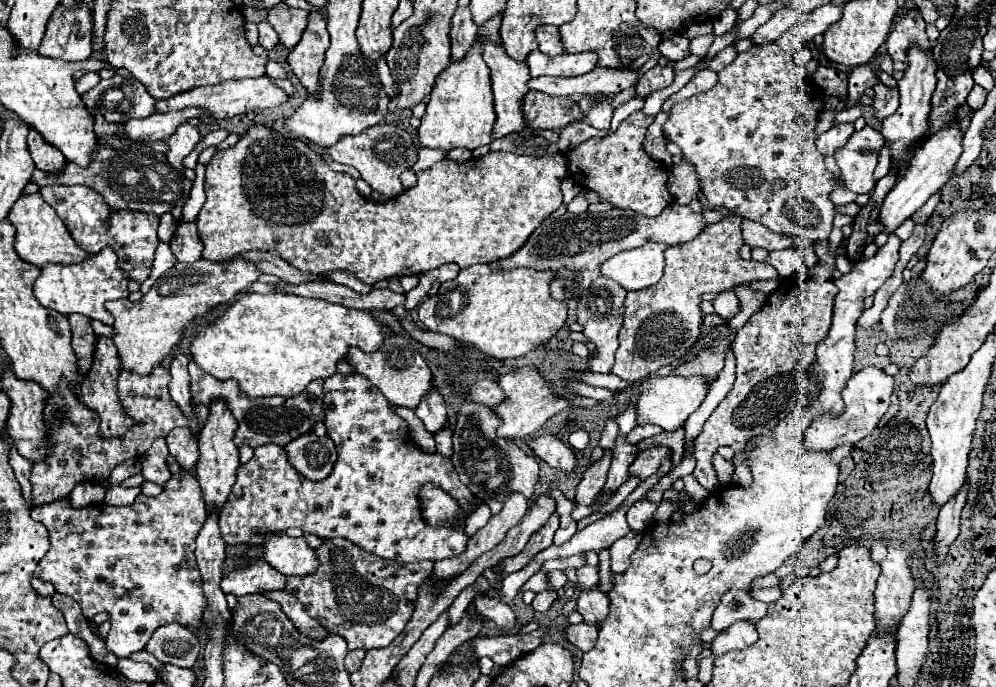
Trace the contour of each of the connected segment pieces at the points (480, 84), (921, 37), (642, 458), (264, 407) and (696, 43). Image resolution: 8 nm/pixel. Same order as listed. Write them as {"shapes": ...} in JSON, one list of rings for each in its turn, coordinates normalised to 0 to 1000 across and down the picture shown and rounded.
{"shapes":[[[[505,19],[493,25],[487,36],[479,45],[479,60],[473,74],[463,89],[455,89],[449,100],[445,100],[437,118],[437,127],[431,138],[429,162],[423,173],[421,185],[421,205],[425,214],[445,217],[451,220],[455,214],[479,217],[483,211],[491,211],[491,188],[495,188],[495,135],[491,118],[491,98],[485,89],[485,63],[495,60],[497,66],[503,63],[501,39],[503,39]]],[[[915,10],[911,19],[901,16],[897,33],[897,45],[893,48],[893,57],[889,63],[891,77],[897,89],[909,89],[909,74],[917,60],[921,60],[929,74],[935,71],[935,63],[929,48],[929,31],[921,10]]],[[[664,648],[652,651],[652,654],[648,654],[648,656],[642,659],[642,665],[640,665],[638,674],[634,677],[632,689],[634,689],[634,691],[640,691],[640,694],[644,694],[644,697],[650,697],[652,691],[660,689],[662,677],[664,677],[668,668],[672,668],[672,665],[674,665],[674,654],[672,654],[672,651],[664,651]]],[[[196,525],[190,528],[190,546],[192,546],[192,572],[194,572],[194,587],[206,587],[212,590],[212,581],[222,578],[230,590],[232,601],[240,613],[240,624],[236,630],[236,648],[250,648],[250,651],[260,651],[266,645],[276,645],[280,651],[286,651],[290,642],[298,639],[304,630],[310,630],[314,624],[314,616],[324,610],[324,555],[314,555],[302,578],[250,578],[242,572],[238,555],[220,555],[214,546],[206,543]]],[[[704,51],[704,54],[696,57],[694,60],[694,77],[702,80],[702,83],[708,83],[712,68],[714,68],[714,63],[716,63],[716,57],[718,57],[718,51]]]]}

